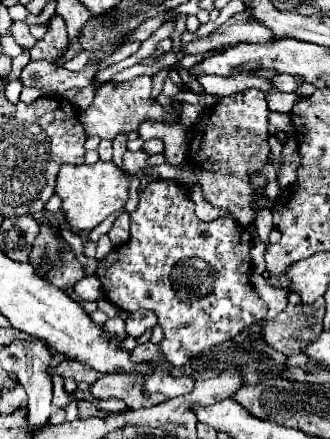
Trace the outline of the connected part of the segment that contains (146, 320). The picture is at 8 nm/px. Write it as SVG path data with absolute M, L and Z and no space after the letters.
M139 309L135 313L131 313L127 317L127 333L131 337L139 337L143 335L145 331L153 329L157 325L157 319L155 319L155 313L147 311L147 309Z

